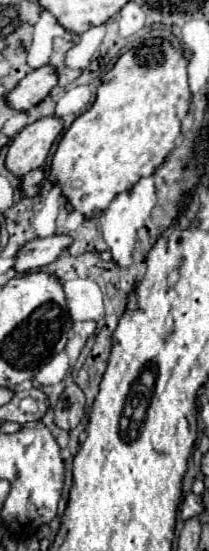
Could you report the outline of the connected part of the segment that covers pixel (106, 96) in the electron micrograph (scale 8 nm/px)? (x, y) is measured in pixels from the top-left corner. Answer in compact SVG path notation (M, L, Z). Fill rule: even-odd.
M163 38L145 40L139 48L127 50L103 76L97 88L95 104L83 112L63 134L51 162L49 178L57 180L63 196L87 218L93 210L105 210L119 192L133 188L139 178L151 176L163 164L167 154L175 148L175 142L181 134L181 122L189 112L189 104L191 90L187 82L187 58L183 52L175 50Z

